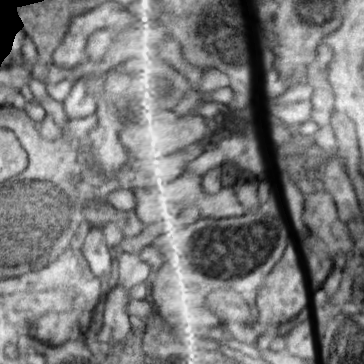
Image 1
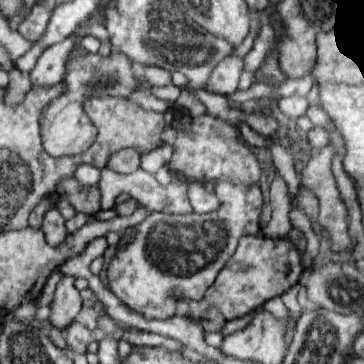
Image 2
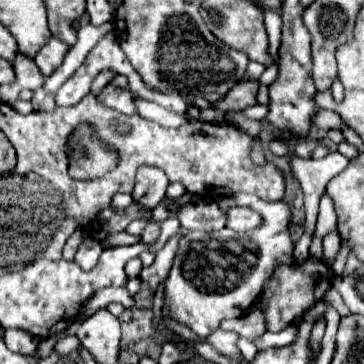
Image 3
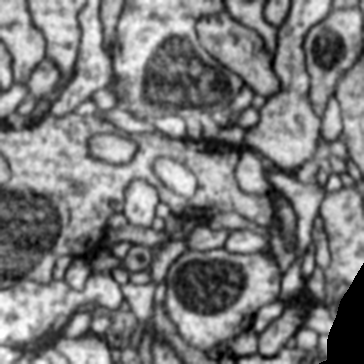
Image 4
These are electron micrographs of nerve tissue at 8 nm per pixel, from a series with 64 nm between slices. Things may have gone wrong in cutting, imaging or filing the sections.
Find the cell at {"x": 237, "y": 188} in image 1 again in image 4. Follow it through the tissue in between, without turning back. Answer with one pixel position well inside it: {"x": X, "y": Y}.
{"x": 239, "y": 241}

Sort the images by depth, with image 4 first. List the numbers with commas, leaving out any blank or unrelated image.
4, 3, 2, 1

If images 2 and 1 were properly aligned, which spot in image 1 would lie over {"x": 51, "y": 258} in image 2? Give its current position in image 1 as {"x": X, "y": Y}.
{"x": 97, "y": 287}

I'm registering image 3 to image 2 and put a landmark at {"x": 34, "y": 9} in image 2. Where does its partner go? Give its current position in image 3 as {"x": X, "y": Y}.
{"x": 53, "y": 36}

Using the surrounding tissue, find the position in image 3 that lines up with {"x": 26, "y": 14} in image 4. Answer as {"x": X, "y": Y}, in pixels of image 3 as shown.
{"x": 28, "y": 0}

